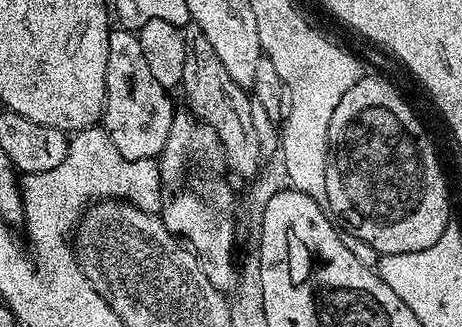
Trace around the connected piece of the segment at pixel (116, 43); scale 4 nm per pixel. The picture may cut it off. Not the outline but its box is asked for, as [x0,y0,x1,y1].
[102,26,174,160]

